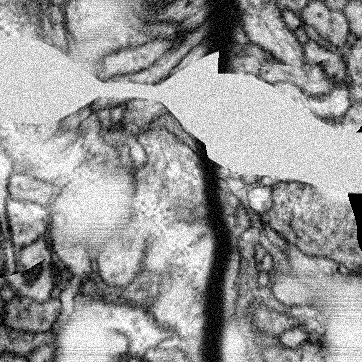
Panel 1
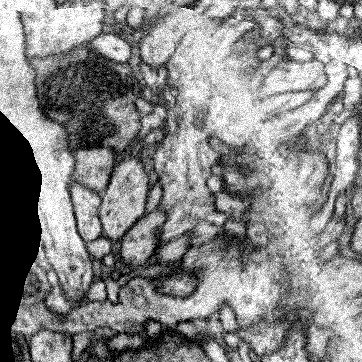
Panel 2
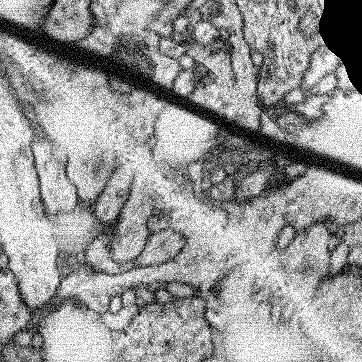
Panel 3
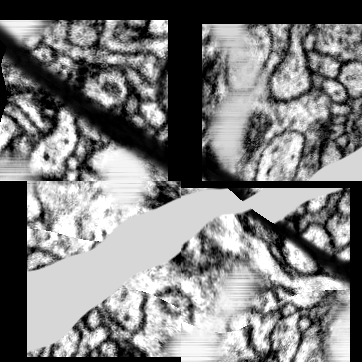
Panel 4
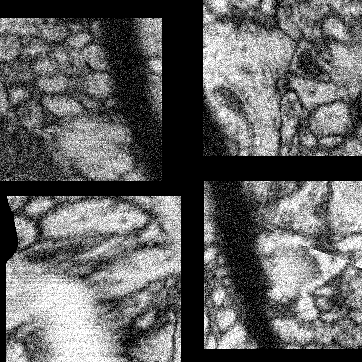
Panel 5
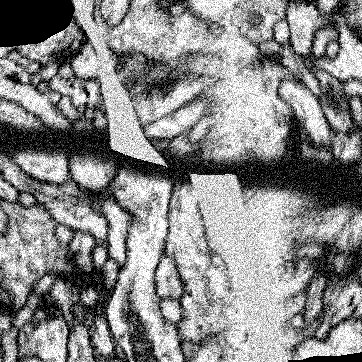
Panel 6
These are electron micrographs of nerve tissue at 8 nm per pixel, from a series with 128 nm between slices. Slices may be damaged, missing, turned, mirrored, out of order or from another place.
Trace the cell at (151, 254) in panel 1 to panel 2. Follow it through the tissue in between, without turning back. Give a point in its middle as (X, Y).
(173, 250)

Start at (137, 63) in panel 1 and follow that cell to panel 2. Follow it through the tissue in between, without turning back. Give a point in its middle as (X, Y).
(211, 7)

